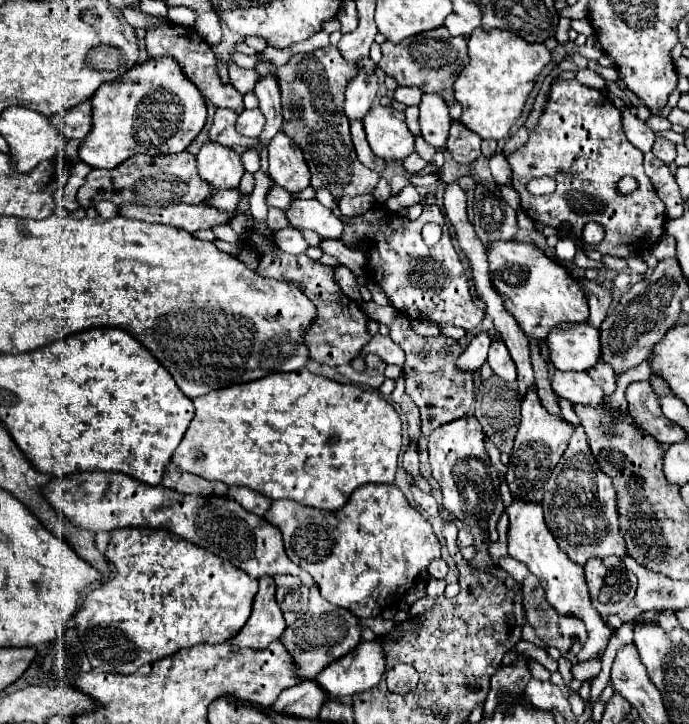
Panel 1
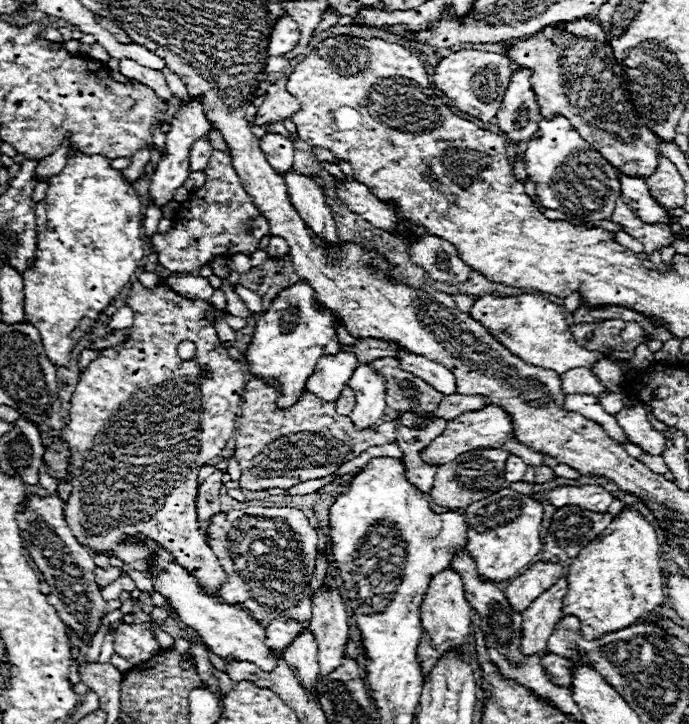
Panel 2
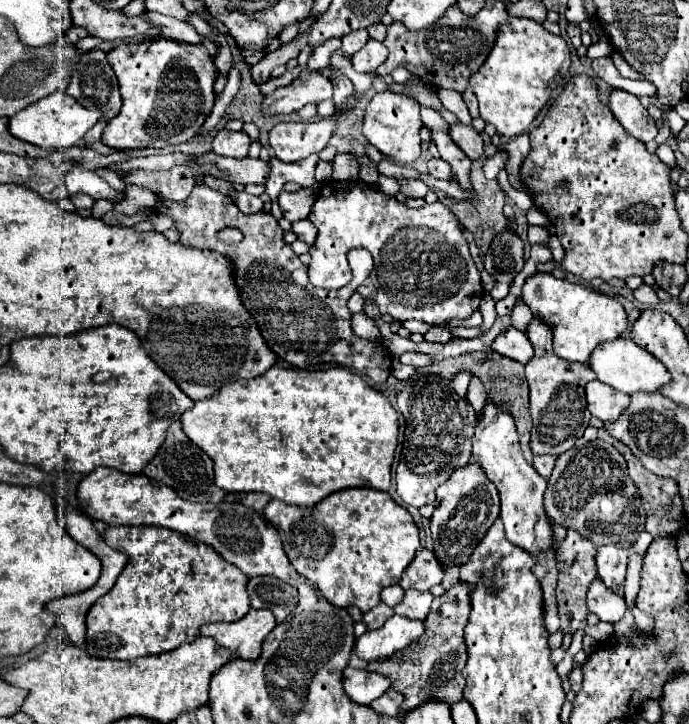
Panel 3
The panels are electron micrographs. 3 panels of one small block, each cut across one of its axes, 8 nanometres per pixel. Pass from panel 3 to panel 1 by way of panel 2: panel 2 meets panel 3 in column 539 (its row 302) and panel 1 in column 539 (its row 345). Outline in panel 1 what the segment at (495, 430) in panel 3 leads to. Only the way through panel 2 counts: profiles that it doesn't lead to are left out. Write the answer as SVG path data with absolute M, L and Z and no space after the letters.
M514 498L510 506L506 506L506 514L510 518L510 530L508 530L508 556L512 556L518 562L524 562L532 574L536 574L542 582L542 588L546 592L548 604L552 604L562 614L574 614L584 620L588 628L588 642L584 644L582 652L578 652L578 660L590 660L594 656L600 656L612 636L612 632L604 626L602 616L592 606L588 586L584 580L584 568L570 562L564 550L554 542L552 532L544 524L542 506L538 502L526 502L520 498Z

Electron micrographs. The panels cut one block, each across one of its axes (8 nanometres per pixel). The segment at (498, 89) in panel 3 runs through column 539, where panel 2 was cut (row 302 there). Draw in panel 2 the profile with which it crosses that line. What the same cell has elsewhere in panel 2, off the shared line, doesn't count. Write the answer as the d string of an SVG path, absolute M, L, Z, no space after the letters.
M74 156L74 158L68 158L68 166L58 174L58 176L52 176L48 180L48 192L44 196L44 200L40 200L36 204L36 232L38 232L38 242L36 242L36 260L34 260L34 268L30 268L28 272L24 272L24 320L28 320L30 324L34 324L38 328L38 334L44 342L44 350L48 354L48 360L54 364L54 366L60 366L60 368L66 368L70 364L70 356L72 356L72 348L76 346L81 337L86 336L92 332L98 316L114 302L114 298L120 294L120 290L130 282L130 278L136 274L136 270L140 268L140 260L144 258L144 240L142 240L142 228L140 228L140 198L136 194L136 190L132 188L132 184L128 184L122 176L120 170L114 170L110 168L110 160L104 158L104 156Z

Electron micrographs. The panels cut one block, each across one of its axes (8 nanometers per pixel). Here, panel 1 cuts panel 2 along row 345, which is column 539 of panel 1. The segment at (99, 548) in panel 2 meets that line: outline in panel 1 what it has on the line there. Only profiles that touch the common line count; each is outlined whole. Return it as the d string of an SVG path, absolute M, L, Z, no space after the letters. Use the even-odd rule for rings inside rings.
M558 78L558 80L554 80L554 84L552 84L552 90L550 90L550 98L548 98L548 104L546 104L546 108L544 108L544 114L540 116L540 122L536 124L536 128L530 132L530 138L528 138L528 142L522 146L522 148L518 148L514 154L510 154L508 158L508 164L512 166L512 188L520 194L520 200L522 200L522 210L534 220L534 222L542 222L542 224L546 224L546 226L560 226L560 222L570 222L572 224L572 230L574 230L574 236L580 236L582 234L582 228L584 228L584 224L586 222L598 222L598 224L602 224L604 226L604 230L606 230L606 238L598 244L598 246L592 246L592 250L598 250L598 252L602 252L604 256L614 256L614 258L628 258L628 256L640 256L642 252L648 252L648 250L652 250L656 244L658 244L658 240L664 236L664 224L666 224L666 206L662 204L662 200L658 198L658 192L656 192L656 188L650 184L650 178L646 176L646 172L644 172L644 168L642 168L642 160L644 160L644 154L638 150L638 148L634 148L630 142L628 142L628 138L626 138L626 134L624 134L624 128L622 128L622 114L620 114L620 110L600 92L600 90L594 90L594 88L588 88L588 86L584 86L584 84L580 84L578 80L562 80L562 78ZM540 176L552 176L554 180L556 180L556 190L552 192L552 194L548 194L548 196L532 196L530 192L528 192L528 182L530 180L534 180L534 178L540 178ZM624 176L632 176L636 182L638 182L638 188L634 190L634 192L630 192L630 194L622 194L620 190L618 190L618 182L620 182L620 178L624 178Z

